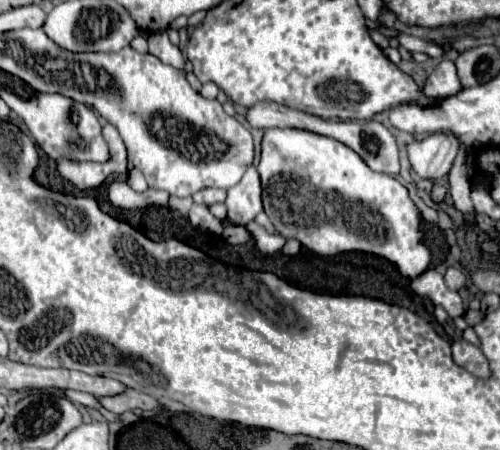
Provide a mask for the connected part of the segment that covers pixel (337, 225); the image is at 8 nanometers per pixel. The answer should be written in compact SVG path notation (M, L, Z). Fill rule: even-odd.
M270 128L264 132L258 172L262 178L264 210L274 228L284 238L296 238L308 250L320 256L334 256L340 252L368 252L386 258L404 278L410 280L418 278L428 268L432 254L422 240L422 214L408 196L408 188L390 174L370 170L368 164L346 144L306 130Z

